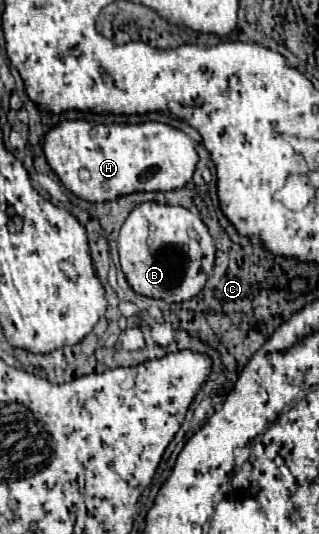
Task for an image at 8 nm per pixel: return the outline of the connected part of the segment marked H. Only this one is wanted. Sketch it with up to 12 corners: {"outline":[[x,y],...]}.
{"outline":[[62,121],[44,139],[76,197],[182,189],[192,139],[164,123]]}

